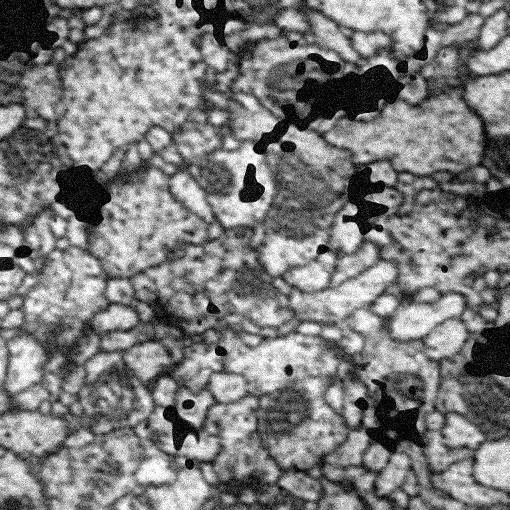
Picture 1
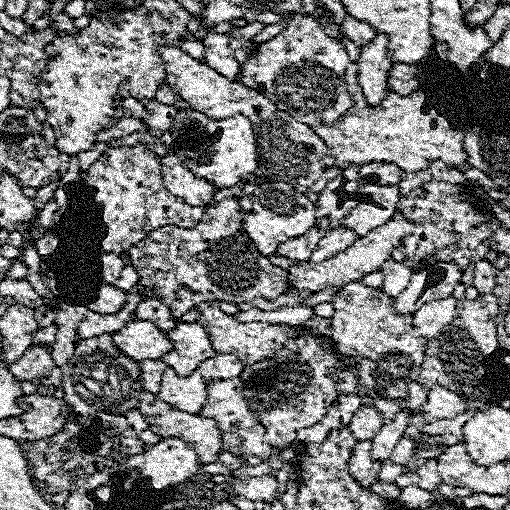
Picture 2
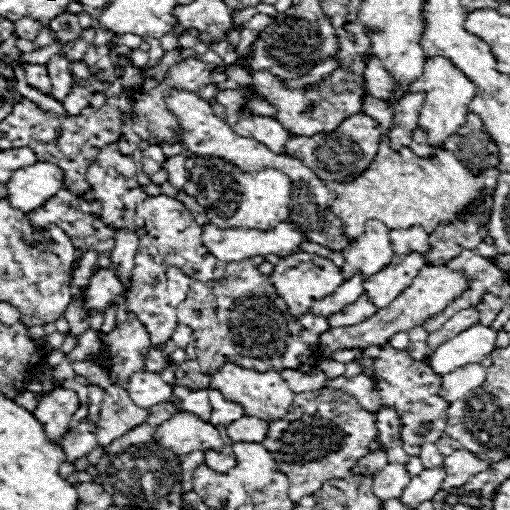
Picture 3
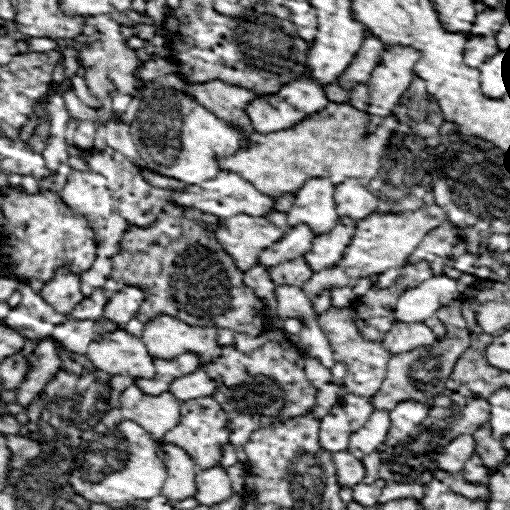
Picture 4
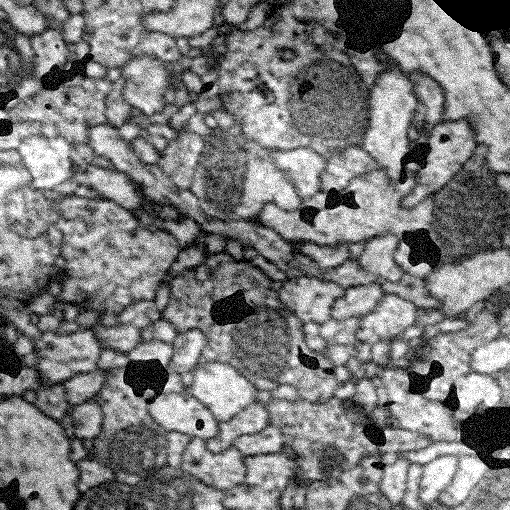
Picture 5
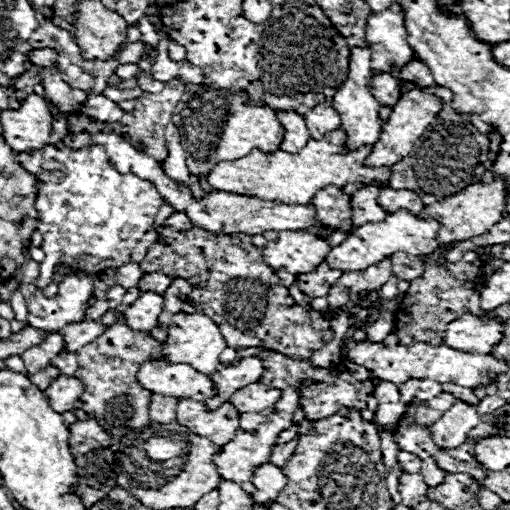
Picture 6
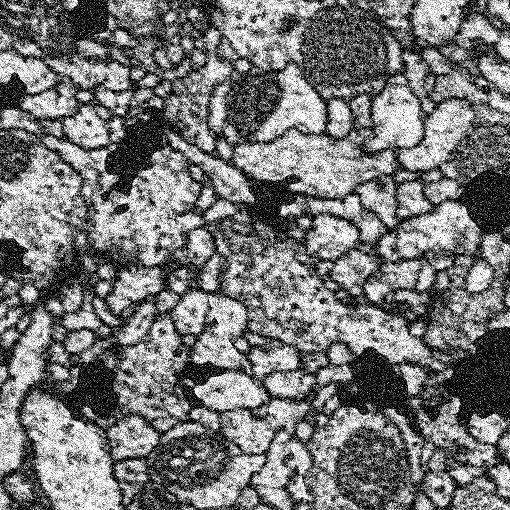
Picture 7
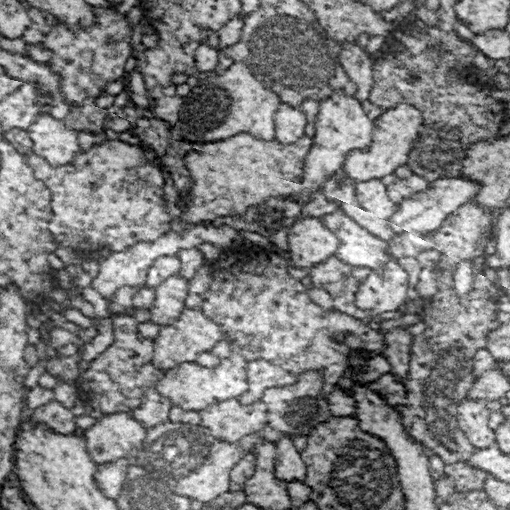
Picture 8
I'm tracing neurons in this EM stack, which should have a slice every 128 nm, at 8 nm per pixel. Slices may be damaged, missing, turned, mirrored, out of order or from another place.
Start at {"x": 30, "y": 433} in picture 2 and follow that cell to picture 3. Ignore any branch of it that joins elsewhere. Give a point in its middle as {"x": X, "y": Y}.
{"x": 93, "y": 501}

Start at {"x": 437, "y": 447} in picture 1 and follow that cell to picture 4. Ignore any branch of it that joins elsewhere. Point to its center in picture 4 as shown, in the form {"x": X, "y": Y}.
{"x": 414, "y": 461}

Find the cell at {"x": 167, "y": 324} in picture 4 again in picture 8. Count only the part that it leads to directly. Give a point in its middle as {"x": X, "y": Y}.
{"x": 192, "y": 334}

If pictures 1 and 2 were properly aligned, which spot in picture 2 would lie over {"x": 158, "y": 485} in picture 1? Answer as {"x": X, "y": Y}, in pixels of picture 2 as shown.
{"x": 141, "y": 465}

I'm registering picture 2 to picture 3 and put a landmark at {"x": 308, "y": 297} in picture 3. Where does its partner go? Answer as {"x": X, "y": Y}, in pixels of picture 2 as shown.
{"x": 284, "y": 233}

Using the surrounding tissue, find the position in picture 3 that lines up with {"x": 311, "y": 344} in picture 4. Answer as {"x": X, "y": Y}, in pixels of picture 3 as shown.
{"x": 373, "y": 386}

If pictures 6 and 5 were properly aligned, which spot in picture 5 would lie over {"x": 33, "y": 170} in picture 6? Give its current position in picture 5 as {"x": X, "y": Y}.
{"x": 58, "y": 206}

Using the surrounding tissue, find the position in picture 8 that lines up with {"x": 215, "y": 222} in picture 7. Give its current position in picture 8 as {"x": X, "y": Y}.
{"x": 193, "y": 242}

